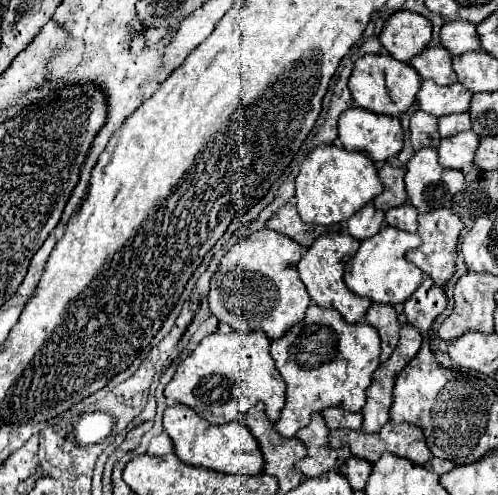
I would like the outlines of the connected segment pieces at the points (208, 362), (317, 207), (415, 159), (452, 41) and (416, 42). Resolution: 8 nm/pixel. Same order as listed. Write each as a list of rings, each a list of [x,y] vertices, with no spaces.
[[[262,330],[248,334],[216,332],[206,336],[196,350],[180,362],[172,382],[164,390],[168,400],[190,406],[210,424],[232,422],[258,402],[266,406],[266,416],[276,422],[284,408],[284,392],[286,384],[276,370],[274,358],[270,356],[270,340]]]
[[[334,144],[314,148],[302,162],[296,178],[296,208],[306,224],[332,226],[344,222],[378,194],[382,194],[382,182],[374,162],[360,152],[348,152]]]
[[[436,148],[418,150],[406,164],[406,192],[418,212],[436,210],[452,204],[456,192],[464,186],[464,174],[454,168],[442,168]]]
[[[464,20],[446,22],[440,30],[440,42],[450,54],[464,54],[464,52],[480,50],[476,26]]]
[[[398,10],[390,14],[390,18],[384,22],[380,42],[392,58],[408,62],[428,46],[430,36],[432,24],[428,18],[416,12]]]

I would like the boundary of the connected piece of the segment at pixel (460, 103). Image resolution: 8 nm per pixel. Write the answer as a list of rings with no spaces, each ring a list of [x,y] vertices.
[[[424,80],[422,88],[416,96],[418,108],[440,118],[446,114],[456,114],[456,112],[466,112],[470,106],[472,92],[466,90],[462,84],[454,82],[448,86],[440,86],[432,80]]]

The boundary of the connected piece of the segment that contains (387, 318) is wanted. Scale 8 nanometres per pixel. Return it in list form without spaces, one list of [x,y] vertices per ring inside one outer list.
[[[372,304],[368,308],[368,314],[366,314],[366,322],[372,324],[380,338],[382,338],[382,354],[380,354],[380,360],[386,362],[388,356],[392,354],[392,350],[396,348],[398,344],[398,320],[396,320],[396,310],[390,306],[390,304]]]

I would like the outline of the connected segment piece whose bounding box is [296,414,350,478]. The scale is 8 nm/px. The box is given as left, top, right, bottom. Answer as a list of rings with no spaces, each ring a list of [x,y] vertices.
[[[312,414],[310,424],[296,434],[296,438],[306,446],[306,456],[298,462],[298,468],[308,478],[320,476],[328,470],[338,470],[350,458],[348,448],[334,450],[328,444],[328,432],[322,414]]]

